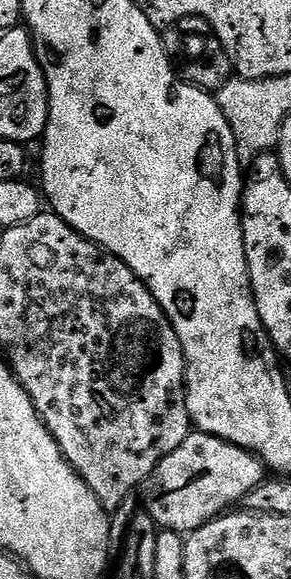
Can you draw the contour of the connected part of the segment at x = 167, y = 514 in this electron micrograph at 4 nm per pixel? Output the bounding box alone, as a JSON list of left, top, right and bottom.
[142,430,266,536]

